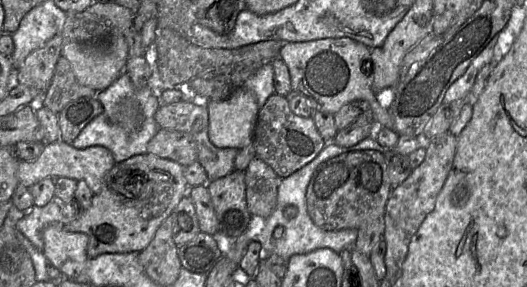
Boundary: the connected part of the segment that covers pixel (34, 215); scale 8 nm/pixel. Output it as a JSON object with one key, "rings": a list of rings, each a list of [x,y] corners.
{"rings":[[[51,200],[44,206],[34,205],[18,221],[17,229],[21,231],[39,250],[44,249],[43,230],[52,223],[61,223],[61,203]]]}

